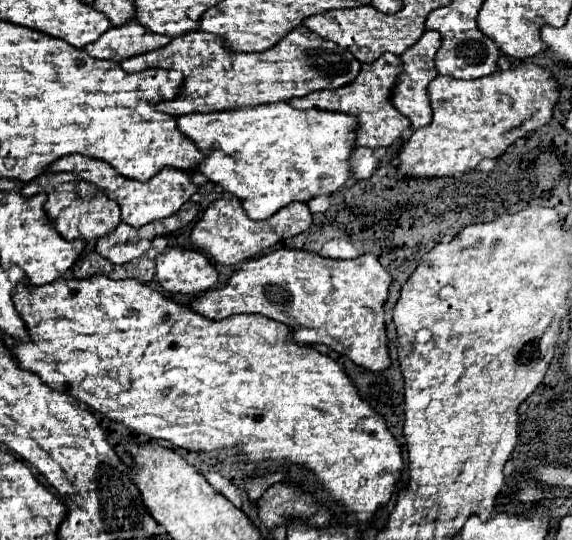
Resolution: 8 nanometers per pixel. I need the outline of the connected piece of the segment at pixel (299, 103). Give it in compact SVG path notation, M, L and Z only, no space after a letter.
M382 54L382 58L374 60L372 64L362 64L358 76L354 82L334 88L334 90L318 90L310 92L302 98L290 98L288 104L292 108L318 108L318 110L328 110L328 112L344 112L350 116L356 116L356 144L358 146L368 146L368 148L380 148L380 146L390 146L396 142L402 134L404 128L410 126L410 120L402 116L392 104L390 104L390 92L392 86L396 84L396 76L400 68L400 60L394 54Z

